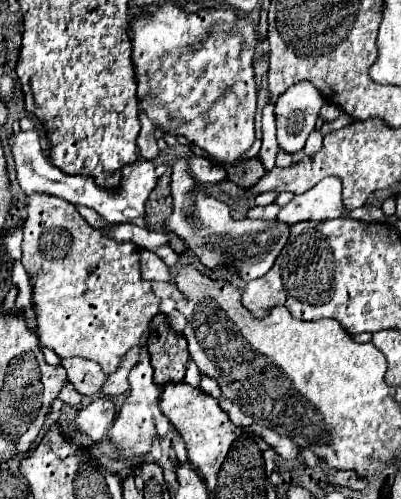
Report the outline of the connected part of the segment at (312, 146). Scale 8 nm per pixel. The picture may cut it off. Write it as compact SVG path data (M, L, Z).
M313 131L313 133L309 135L305 147L303 147L303 153L305 153L305 155L313 155L313 153L317 153L317 151L321 149L321 141L323 141L323 135L321 135L319 131Z

